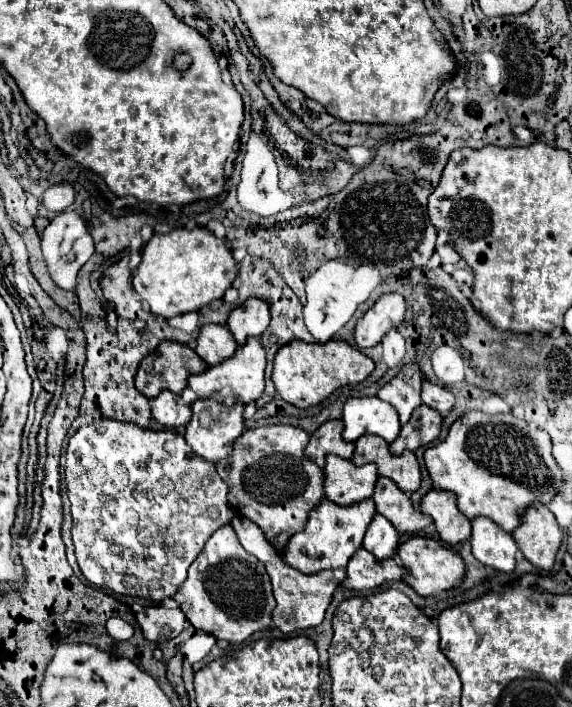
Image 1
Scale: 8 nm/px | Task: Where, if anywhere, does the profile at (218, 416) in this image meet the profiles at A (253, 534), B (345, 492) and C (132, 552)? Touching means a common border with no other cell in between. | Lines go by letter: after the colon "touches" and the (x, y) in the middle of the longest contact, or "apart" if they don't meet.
A: apart
B: apart
C: touches (195, 453)

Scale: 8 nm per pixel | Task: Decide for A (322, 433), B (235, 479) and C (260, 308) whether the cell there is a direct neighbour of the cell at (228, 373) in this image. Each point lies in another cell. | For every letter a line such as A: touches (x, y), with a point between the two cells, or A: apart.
A: apart
B: apart
C: touches (247, 339)

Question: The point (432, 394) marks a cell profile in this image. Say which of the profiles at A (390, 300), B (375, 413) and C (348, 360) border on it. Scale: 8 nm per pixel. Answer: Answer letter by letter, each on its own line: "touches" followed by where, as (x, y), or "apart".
A: apart
B: apart
C: apart

